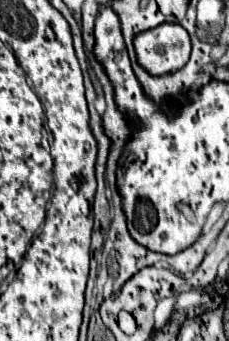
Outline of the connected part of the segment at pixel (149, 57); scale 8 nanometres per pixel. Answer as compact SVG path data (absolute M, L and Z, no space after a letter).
M164 23L134 35L138 63L154 77L176 73L190 59L190 37L184 27Z

